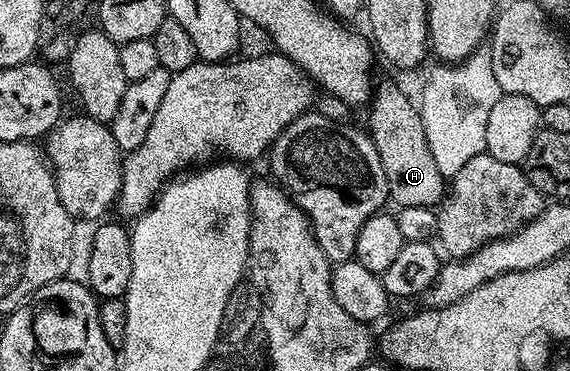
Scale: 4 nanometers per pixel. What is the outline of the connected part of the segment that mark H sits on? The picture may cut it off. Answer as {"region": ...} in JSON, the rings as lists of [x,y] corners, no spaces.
{"region":[[[380,79],[374,87],[367,111],[369,111],[367,128],[383,164],[390,201],[395,202],[394,205],[400,208],[436,207],[444,199],[447,186],[445,181],[443,182],[444,173],[431,154],[420,109],[414,106],[393,81]]]}

